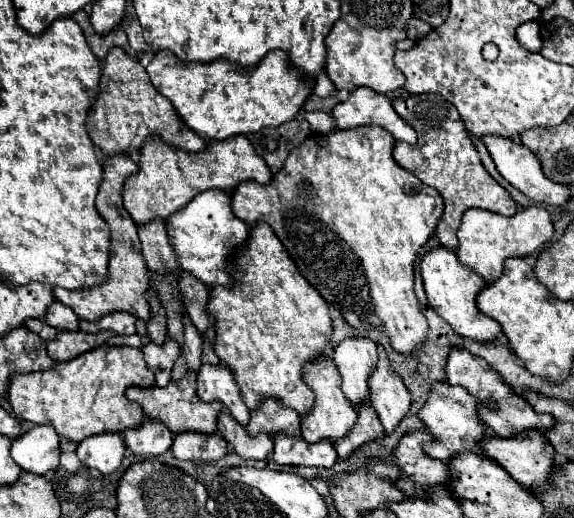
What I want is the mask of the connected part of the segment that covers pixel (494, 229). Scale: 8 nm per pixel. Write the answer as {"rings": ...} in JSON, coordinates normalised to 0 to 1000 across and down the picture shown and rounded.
{"rings":[[[946,398],[911,402],[897,417],[887,417],[887,421],[862,409],[821,402],[821,405],[810,405],[803,436],[796,444],[796,459],[800,459],[796,494],[803,510],[838,529],[848,548],[859,548],[876,525],[880,498],[887,494],[915,498],[929,490],[932,483],[939,483],[946,471],[953,471],[960,456],[963,456],[963,432],[960,432],[956,409]]]}

